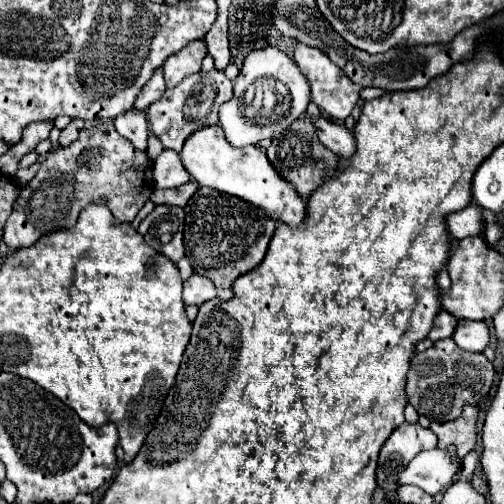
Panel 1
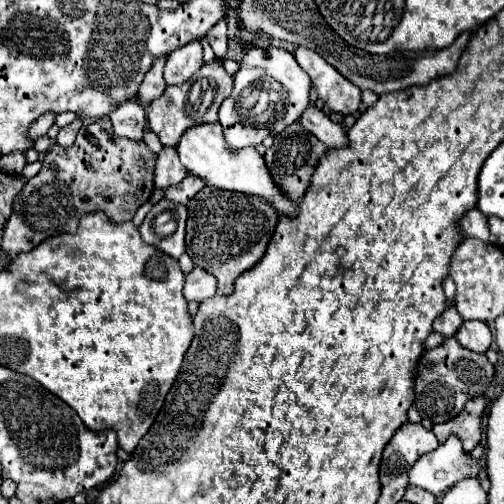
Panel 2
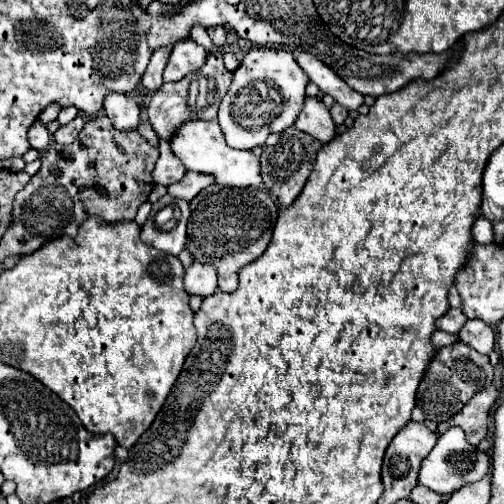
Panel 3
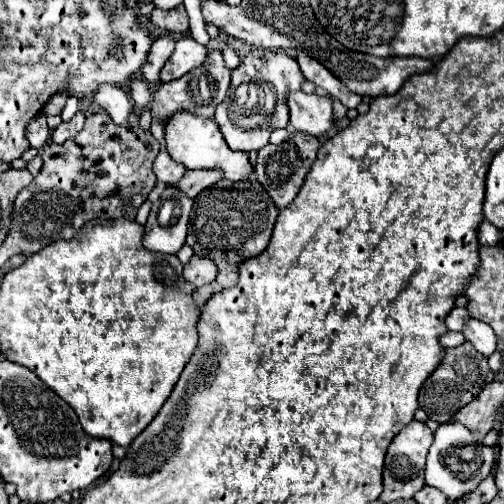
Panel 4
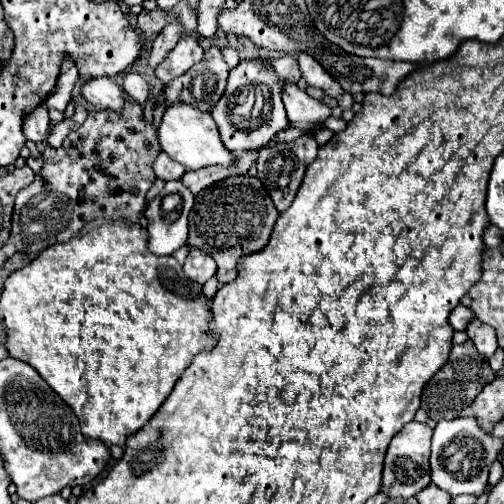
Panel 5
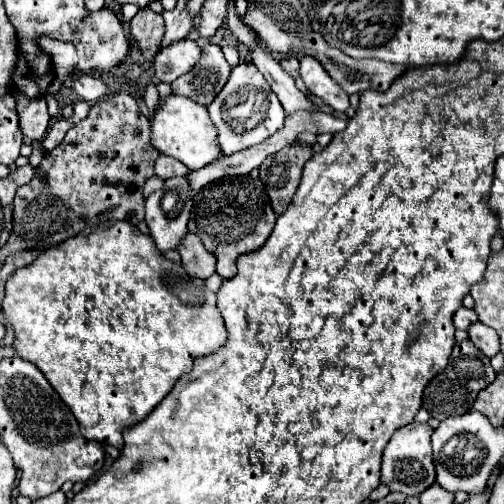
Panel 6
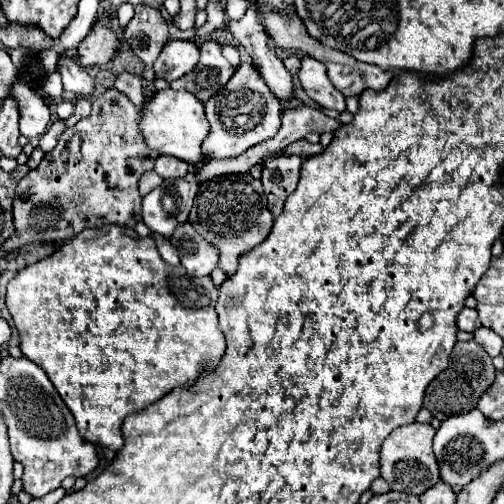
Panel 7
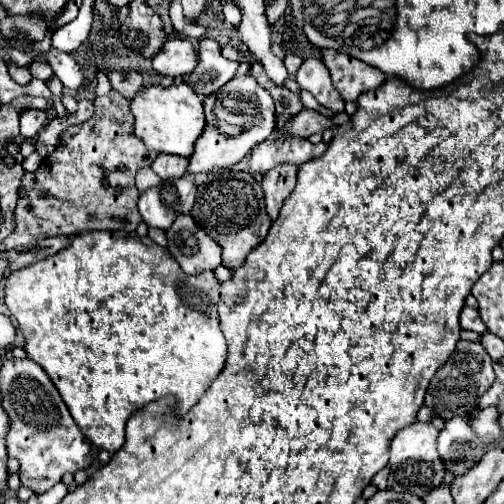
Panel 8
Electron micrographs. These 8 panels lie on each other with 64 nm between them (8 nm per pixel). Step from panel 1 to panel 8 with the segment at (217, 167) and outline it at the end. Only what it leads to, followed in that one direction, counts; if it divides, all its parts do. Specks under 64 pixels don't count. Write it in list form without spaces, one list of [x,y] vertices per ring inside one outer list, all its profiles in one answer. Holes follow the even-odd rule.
[[[144,86],[136,98],[132,100],[132,114],[136,118],[134,132],[140,136],[140,140],[146,144],[148,150],[164,152],[164,154],[176,154],[176,156],[192,156],[192,148],[196,140],[200,138],[200,132],[204,132],[204,108],[202,100],[196,96],[196,92],[186,86]]]

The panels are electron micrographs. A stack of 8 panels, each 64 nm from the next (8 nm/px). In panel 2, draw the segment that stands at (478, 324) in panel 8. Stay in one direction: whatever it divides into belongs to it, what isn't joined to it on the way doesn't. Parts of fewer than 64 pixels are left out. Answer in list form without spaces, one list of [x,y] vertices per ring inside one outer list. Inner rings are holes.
[[[446,308],[436,320],[434,320],[434,332],[442,334],[442,336],[454,336],[456,330],[460,328],[464,320],[460,318],[460,314],[456,312],[456,308]]]

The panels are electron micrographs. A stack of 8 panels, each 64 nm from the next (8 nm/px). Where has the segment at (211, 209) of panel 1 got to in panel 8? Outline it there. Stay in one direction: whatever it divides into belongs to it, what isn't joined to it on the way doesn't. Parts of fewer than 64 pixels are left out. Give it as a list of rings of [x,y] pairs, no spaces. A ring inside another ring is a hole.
[[[222,170],[216,174],[198,174],[196,176],[198,192],[196,204],[192,206],[192,218],[196,224],[212,236],[222,248],[222,266],[236,270],[244,264],[248,252],[256,248],[270,230],[270,216],[266,214],[266,204],[260,184],[254,178],[248,178],[248,172]]]

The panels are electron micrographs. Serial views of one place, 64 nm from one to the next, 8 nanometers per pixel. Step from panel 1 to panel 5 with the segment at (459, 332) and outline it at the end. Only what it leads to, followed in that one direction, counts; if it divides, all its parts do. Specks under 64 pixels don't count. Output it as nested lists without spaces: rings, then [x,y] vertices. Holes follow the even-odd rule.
[[[472,320],[468,324],[468,328],[466,328],[466,334],[474,342],[474,346],[478,348],[478,352],[484,354],[486,358],[490,358],[496,352],[496,348],[498,348],[496,332],[488,324],[484,324],[480,320]]]

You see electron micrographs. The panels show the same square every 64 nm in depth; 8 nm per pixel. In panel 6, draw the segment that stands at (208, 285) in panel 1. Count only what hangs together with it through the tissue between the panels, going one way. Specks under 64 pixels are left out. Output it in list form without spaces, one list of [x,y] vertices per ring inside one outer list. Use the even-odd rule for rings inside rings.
[[[190,232],[182,240],[178,252],[182,256],[182,266],[188,272],[188,276],[206,280],[216,272],[216,258]]]

